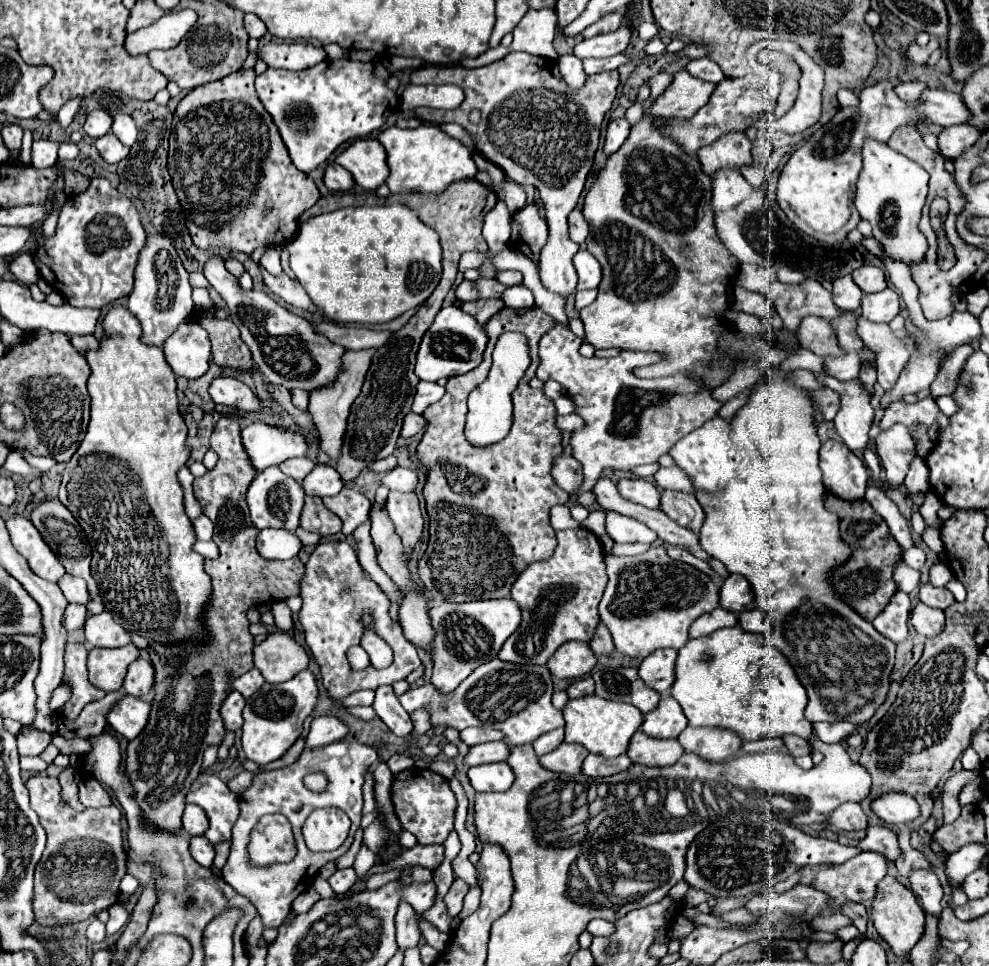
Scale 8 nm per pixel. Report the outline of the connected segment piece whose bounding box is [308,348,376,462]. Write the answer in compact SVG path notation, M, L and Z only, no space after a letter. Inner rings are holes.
M368 348L368 350L348 350L342 358L344 362L344 372L338 376L338 380L326 388L320 388L320 390L314 390L310 392L310 406L308 406L308 412L310 412L310 418L314 422L314 426L318 428L320 432L320 448L328 454L328 458L332 458L332 462L338 462L340 458L340 448L342 448L342 442L344 442L344 432L346 432L346 422L348 422L348 412L350 412L350 406L352 402L356 400L356 396L360 394L362 390L362 384L364 384L364 378L366 378L366 372L372 364L372 352L376 352L376 348Z

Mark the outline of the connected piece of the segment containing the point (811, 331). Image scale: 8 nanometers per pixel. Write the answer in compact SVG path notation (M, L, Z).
M808 316L800 322L800 328L796 330L800 346L812 350L814 354L826 358L826 356L840 356L844 350L838 346L836 334L828 320L820 320L818 316Z

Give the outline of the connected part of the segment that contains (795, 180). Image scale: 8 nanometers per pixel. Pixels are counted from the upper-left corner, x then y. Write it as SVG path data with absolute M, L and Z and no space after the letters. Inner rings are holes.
M878 82L874 86L864 86L858 100L858 106L840 108L826 126L818 128L810 140L790 156L778 180L780 208L796 228L820 242L840 242L860 222L852 200L862 168L864 140L872 138L876 142L886 142L896 128L916 126L916 120L952 126L964 124L970 118L962 98L944 88L926 88L919 101L904 102L896 96L890 82Z

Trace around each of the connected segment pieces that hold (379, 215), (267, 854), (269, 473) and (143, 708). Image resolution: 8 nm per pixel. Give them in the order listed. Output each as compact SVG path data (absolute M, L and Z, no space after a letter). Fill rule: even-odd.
M350 206L328 214L318 214L300 224L296 240L286 246L290 254L290 268L296 280L304 286L310 300L332 320L382 324L402 316L406 310L420 306L438 286L442 274L442 248L436 230L420 222L414 210L392 206Z
M262 816L252 830L248 856L254 866L270 866L274 862L290 862L296 856L292 828L284 816Z
M278 466L266 468L264 472L256 474L254 482L248 488L246 498L248 498L250 518L258 530L262 530L262 528L284 528L284 530L294 532L298 528L300 512L304 506L304 490L294 478L282 474Z
M124 696L108 714L108 726L120 736L134 740L148 724L150 702L144 702L136 696Z

